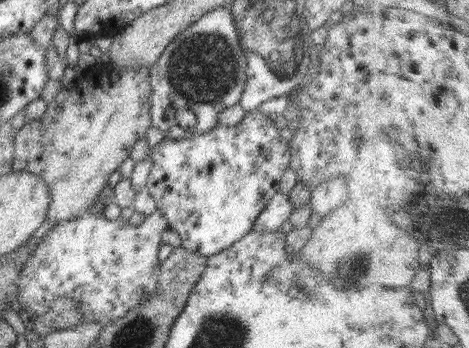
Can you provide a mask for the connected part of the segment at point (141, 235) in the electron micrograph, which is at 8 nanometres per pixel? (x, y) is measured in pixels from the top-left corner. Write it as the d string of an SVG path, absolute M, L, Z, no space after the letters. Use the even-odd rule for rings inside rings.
M89 209L75 219L60 222L44 235L33 255L27 259L18 277L20 280L17 300L26 315L37 314L39 317L53 306L53 300L69 298L81 314L79 324L101 322L99 326L103 329L117 318L123 318L131 308L151 300L159 293L162 262L157 256L159 244L162 243L161 232L167 228L167 220L158 209L151 216L145 217L143 223L138 226L128 224L128 220L121 216L111 220L102 212Z

